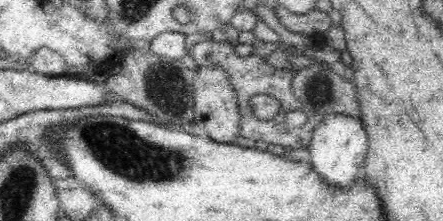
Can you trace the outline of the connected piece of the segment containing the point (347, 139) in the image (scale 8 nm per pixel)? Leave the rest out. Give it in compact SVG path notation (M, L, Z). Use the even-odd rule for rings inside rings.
M340 113L323 115L312 135L309 146L312 169L323 181L335 187L351 187L357 179L359 167L363 165L368 151L368 135L360 117L349 117Z

